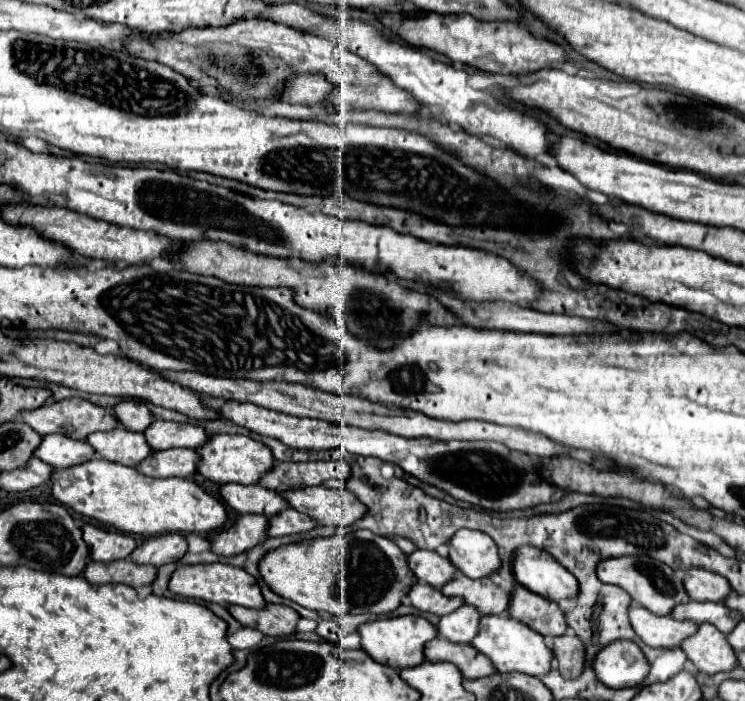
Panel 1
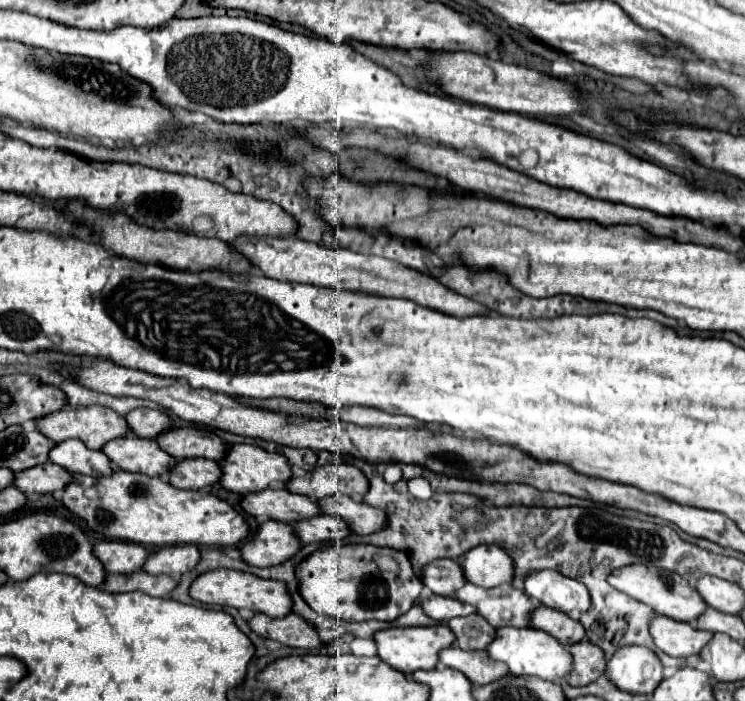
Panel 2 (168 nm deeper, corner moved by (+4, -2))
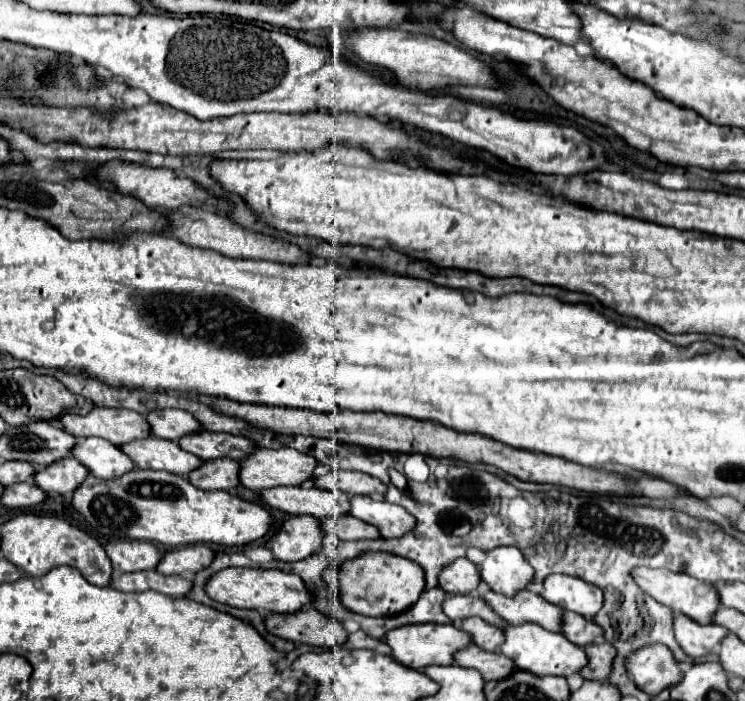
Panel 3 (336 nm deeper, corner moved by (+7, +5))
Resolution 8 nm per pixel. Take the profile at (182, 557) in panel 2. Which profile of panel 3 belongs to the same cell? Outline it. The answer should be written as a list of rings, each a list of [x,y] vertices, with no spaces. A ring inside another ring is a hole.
[[[189,544],[189,548],[173,548],[163,554],[161,564],[155,568],[161,574],[181,574],[185,570],[189,572],[199,572],[207,568],[213,560],[211,548],[205,544]]]

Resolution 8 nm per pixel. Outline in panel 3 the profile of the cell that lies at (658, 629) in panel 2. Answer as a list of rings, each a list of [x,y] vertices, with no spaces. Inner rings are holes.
[[[675,614],[673,632],[675,632],[675,640],[683,648],[683,652],[691,658],[699,658],[699,656],[707,654],[709,650],[719,647],[719,640],[727,634],[727,628],[721,628],[717,624],[701,626],[685,614]]]

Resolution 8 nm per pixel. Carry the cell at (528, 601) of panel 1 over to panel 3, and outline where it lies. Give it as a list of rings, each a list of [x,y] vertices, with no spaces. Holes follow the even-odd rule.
[[[575,612],[561,614],[561,632],[577,646],[587,646],[601,640],[603,636],[603,628],[599,628],[593,620],[587,620],[585,616],[577,616]]]

